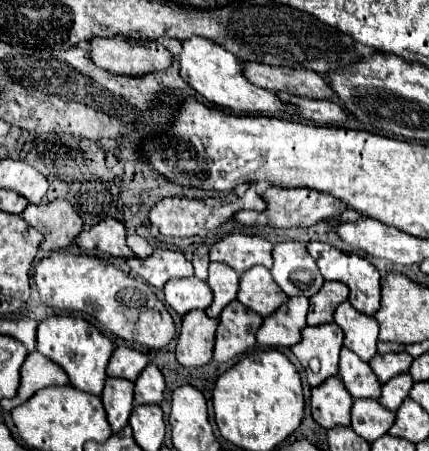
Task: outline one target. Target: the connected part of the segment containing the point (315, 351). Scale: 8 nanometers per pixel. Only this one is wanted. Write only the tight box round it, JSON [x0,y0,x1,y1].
[291,323,343,387]

